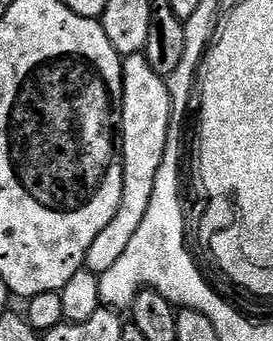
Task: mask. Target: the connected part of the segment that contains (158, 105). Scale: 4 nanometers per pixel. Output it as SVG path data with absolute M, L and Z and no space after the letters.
M136 54L123 60L123 191L122 202L114 219L99 233L96 245L123 247L134 237L150 205L158 168L165 158L172 105L166 79L156 74L145 54Z

